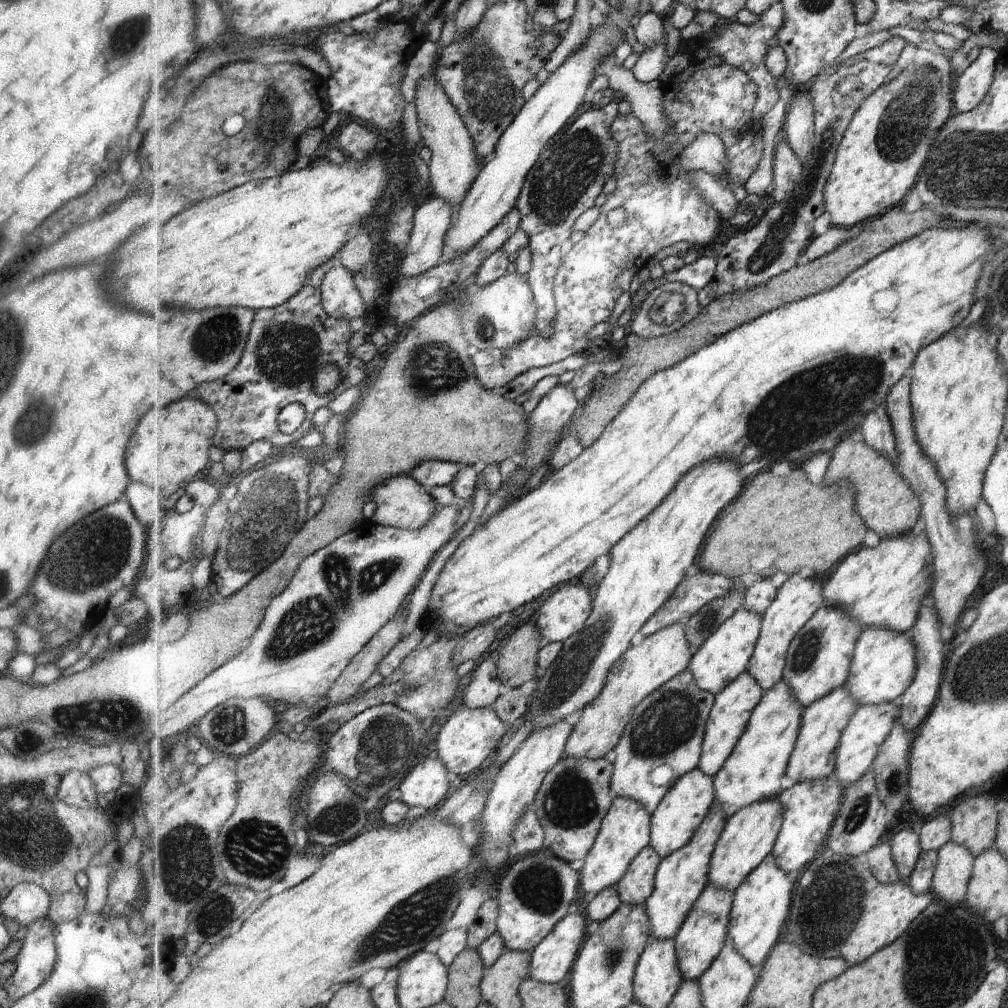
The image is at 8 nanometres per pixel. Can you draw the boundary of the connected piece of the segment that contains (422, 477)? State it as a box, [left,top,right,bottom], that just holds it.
[408,460,462,489]

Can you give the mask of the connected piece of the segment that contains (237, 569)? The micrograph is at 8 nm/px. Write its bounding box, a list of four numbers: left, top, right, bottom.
[212,451,312,598]

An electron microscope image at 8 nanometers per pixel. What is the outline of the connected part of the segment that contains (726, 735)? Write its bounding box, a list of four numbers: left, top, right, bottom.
[699,670,764,777]

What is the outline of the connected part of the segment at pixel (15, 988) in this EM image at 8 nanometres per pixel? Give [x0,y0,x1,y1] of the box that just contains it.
[2,912,56,1003]

